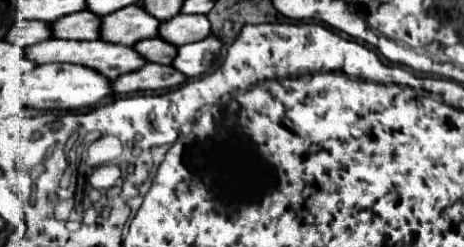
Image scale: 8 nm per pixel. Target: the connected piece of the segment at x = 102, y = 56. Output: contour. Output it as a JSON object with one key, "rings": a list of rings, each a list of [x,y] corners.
{"rings":[[[54,39],[54,41],[42,41],[38,45],[32,45],[26,49],[26,55],[38,63],[80,63],[92,69],[98,69],[100,73],[104,73],[110,79],[118,79],[124,73],[132,73],[142,69],[142,65],[146,65],[148,61],[134,49],[128,45],[118,45],[118,43],[110,43],[110,41],[72,41],[72,39]]]}

